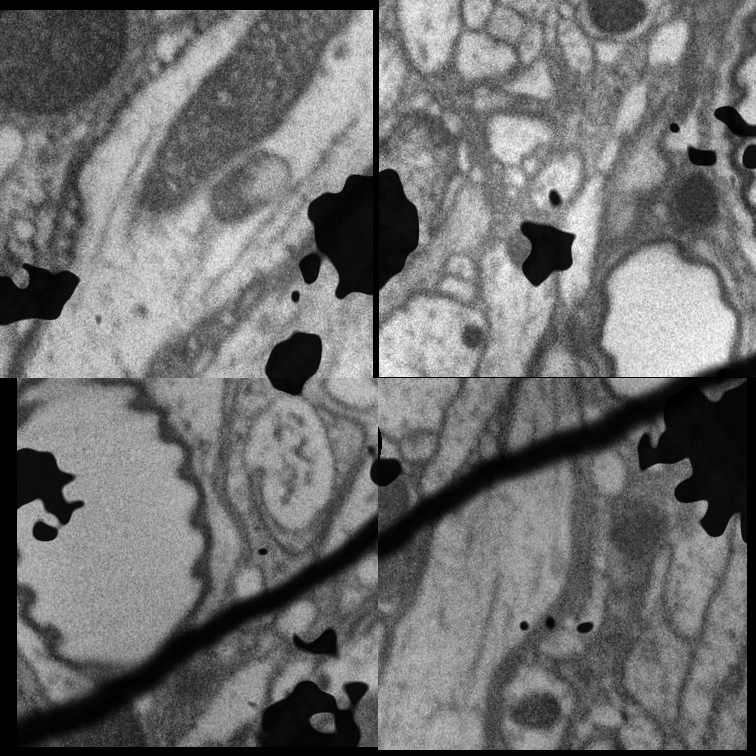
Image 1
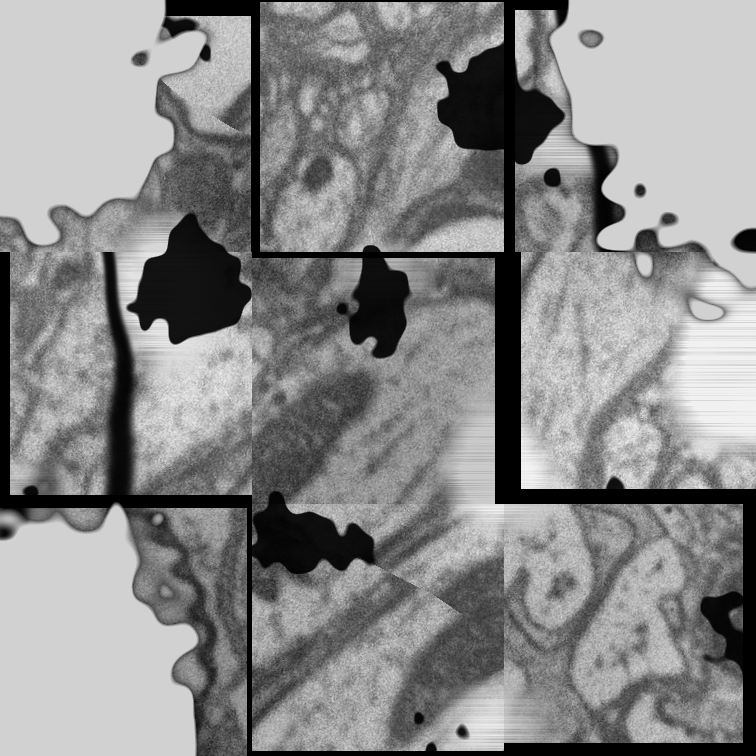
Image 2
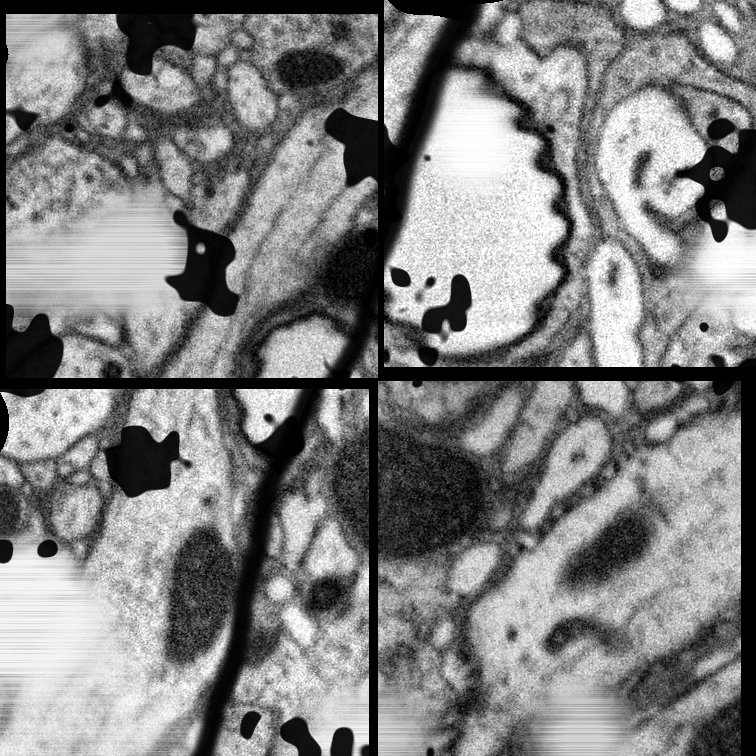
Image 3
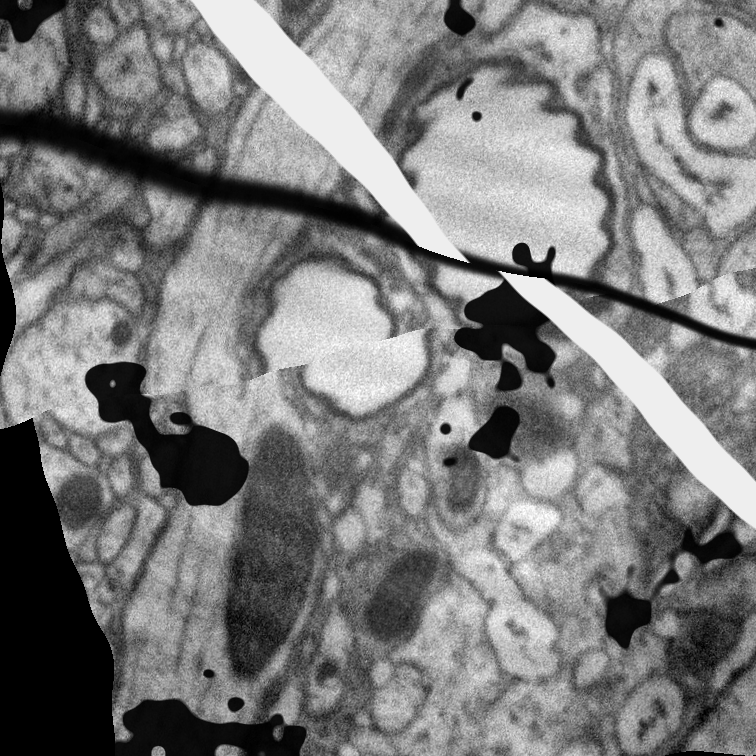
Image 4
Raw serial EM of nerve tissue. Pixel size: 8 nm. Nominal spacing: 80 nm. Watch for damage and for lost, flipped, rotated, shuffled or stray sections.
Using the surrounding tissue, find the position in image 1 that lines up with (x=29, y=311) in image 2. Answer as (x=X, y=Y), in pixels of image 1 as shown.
(x=694, y=553)

